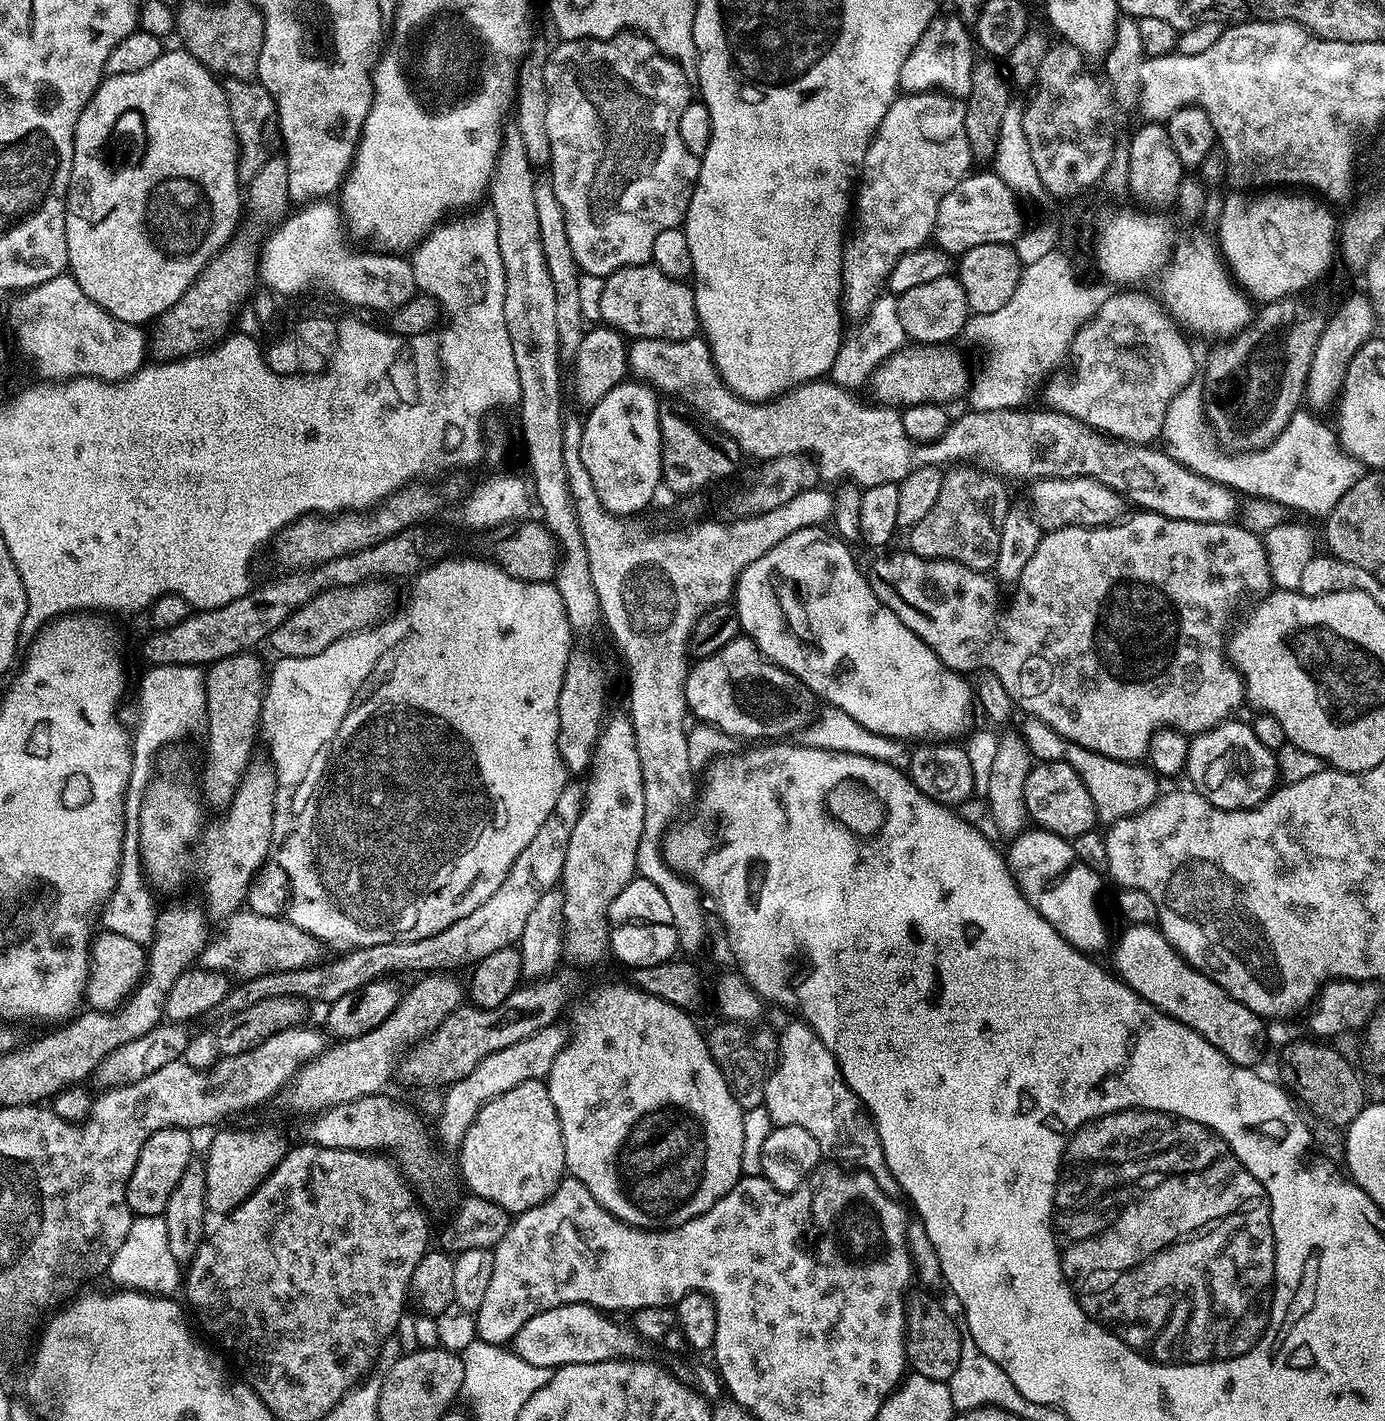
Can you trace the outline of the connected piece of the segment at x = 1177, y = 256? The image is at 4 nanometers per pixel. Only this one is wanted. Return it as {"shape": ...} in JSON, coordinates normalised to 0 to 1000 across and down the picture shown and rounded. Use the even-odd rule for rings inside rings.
{"shape":[[[855,172],[847,179],[840,191],[840,210],[844,220],[856,232],[890,235],[901,227],[903,211],[891,199],[882,178],[876,172],[875,175],[872,172]]]}

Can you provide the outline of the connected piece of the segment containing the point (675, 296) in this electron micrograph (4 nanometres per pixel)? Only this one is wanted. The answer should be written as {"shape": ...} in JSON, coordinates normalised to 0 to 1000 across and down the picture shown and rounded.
{"shape":[[[470,185],[447,189],[435,195],[435,198],[433,225],[451,237],[461,239],[495,239],[503,236],[503,207],[495,198],[478,193],[478,190]]]}

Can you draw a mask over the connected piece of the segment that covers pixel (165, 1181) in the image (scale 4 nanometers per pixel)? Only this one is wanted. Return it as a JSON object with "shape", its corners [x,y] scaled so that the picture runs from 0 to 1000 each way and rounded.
{"shape":[[[125,792],[114,795],[108,798],[108,801],[105,801],[100,812],[97,826],[94,826],[94,832],[91,835],[91,846],[96,856],[118,856],[120,846],[123,846],[123,840],[126,840],[126,835],[129,835],[129,831],[131,829],[131,826],[134,826],[136,819],[140,815],[139,799],[139,797],[136,795]]]}

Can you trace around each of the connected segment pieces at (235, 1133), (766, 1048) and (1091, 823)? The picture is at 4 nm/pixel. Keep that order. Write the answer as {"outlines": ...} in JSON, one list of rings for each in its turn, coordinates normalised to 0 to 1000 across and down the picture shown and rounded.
{"outlines":[[[[165,794],[157,797],[151,804],[150,814],[147,816],[149,852],[158,854],[169,852],[204,818],[209,807],[209,803],[196,794],[185,794],[183,797],[176,794]]],[[[519,719],[514,724],[510,724],[510,731],[511,738],[521,756],[524,759],[524,764],[530,770],[533,778],[536,780],[541,780],[551,778],[552,768],[555,757],[560,752],[560,747],[563,745],[563,733],[561,727],[557,726],[555,723],[546,723],[549,722],[541,722],[537,719]]],[[[768,536],[746,537],[741,548],[740,564],[744,579],[749,583],[760,586],[762,588],[783,588],[793,580],[792,566],[787,562],[787,556],[784,556],[781,548]]]]}

